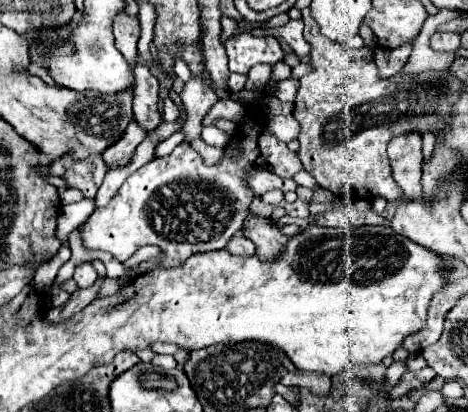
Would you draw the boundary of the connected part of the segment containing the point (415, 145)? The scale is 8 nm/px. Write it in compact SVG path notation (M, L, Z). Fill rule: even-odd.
M400 135L394 137L388 145L388 157L392 165L392 175L402 187L404 197L420 199L422 197L422 137L418 135Z

